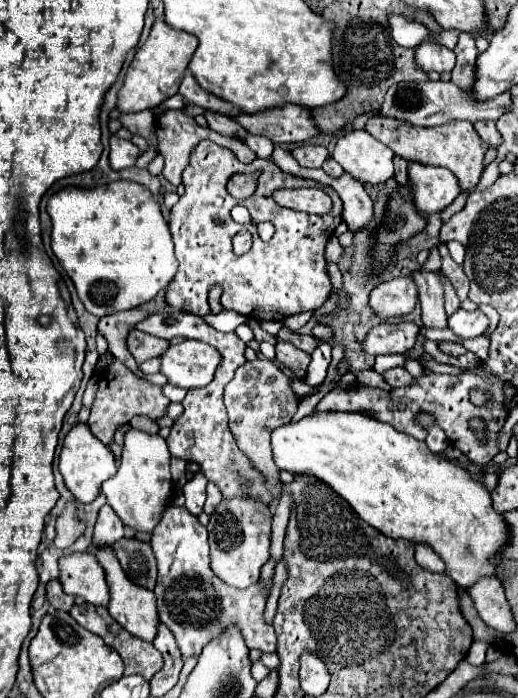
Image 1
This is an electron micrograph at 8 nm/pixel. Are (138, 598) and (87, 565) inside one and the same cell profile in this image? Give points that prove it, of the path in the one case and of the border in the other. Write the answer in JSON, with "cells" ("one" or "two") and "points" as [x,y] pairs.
{"cells":"two","points":[[89,550],[105,571],[109,589],[107,607]]}

